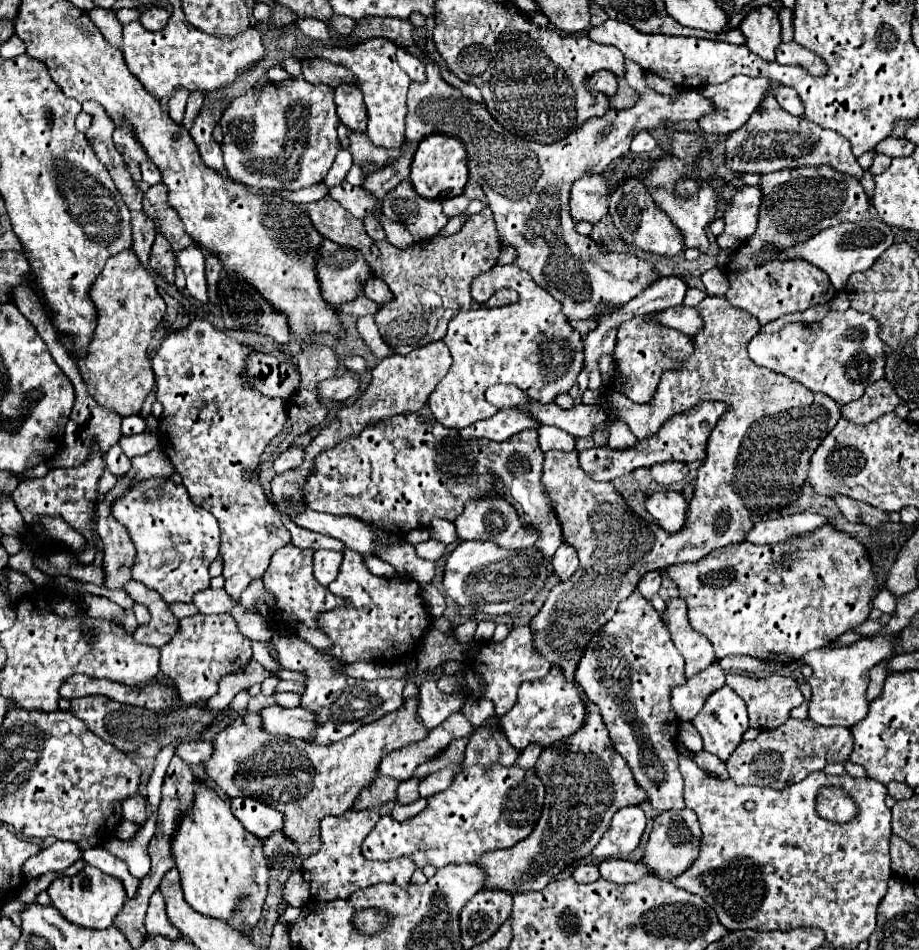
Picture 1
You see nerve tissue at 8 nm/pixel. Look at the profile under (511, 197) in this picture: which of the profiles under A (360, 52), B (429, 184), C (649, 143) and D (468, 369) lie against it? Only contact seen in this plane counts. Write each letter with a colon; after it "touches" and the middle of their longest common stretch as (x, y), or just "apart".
A: touches (406, 111)
B: touches (458, 139)
C: touches (636, 136)
D: touches (544, 289)

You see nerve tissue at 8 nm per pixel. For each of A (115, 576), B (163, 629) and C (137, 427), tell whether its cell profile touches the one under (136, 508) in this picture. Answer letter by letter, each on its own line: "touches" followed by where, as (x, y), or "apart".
A: touches (128, 535)
B: touches (151, 589)
C: apart

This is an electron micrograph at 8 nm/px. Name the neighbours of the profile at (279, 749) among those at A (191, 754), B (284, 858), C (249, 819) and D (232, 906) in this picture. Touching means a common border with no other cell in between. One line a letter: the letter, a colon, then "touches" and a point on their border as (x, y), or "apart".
A: touches (212, 754)
B: touches (294, 845)
C: touches (265, 804)
D: touches (221, 795)

